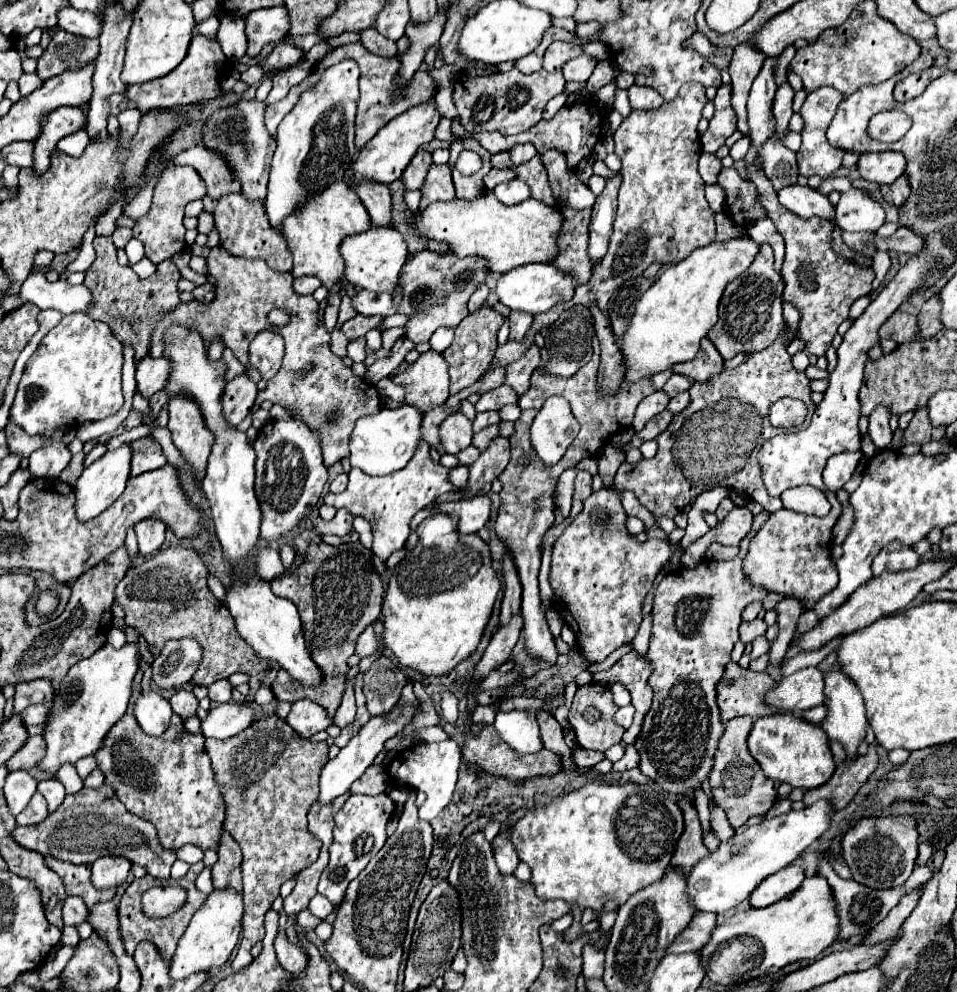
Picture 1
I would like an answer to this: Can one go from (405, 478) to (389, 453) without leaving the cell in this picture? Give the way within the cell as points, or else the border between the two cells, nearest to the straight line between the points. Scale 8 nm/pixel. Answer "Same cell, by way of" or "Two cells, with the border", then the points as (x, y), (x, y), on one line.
Two cells, with the border (353, 468), (371, 476), (387, 475), (394, 471), (399, 471), (408, 464), (408, 461), (412, 460), (416, 449), (419, 447), (419, 442), (422, 441)

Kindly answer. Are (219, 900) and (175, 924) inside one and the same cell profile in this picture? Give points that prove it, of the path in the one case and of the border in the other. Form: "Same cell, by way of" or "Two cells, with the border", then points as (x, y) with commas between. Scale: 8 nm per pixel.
Two cells, with the border (170, 960), (174, 956), (178, 941), (184, 934), (184, 931), (186, 931), (188, 923), (192, 920), (194, 913), (206, 902), (207, 896)

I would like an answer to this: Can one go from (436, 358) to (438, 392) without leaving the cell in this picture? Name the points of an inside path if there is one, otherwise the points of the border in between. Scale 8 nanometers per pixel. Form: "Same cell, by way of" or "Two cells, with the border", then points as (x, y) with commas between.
Same cell, by way of (438, 375)

